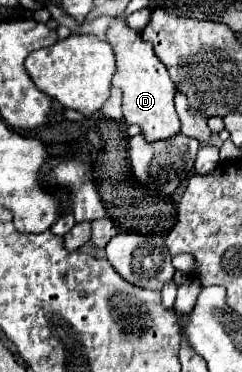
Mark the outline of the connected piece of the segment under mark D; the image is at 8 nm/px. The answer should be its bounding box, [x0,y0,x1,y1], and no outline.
[105,18,181,142]

